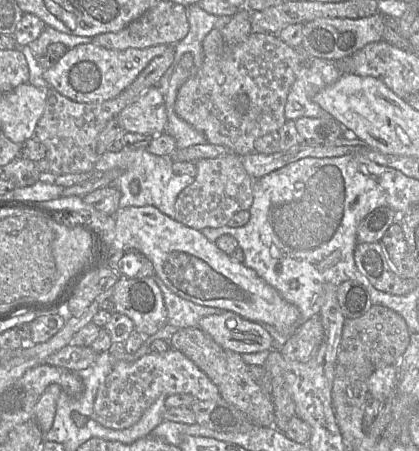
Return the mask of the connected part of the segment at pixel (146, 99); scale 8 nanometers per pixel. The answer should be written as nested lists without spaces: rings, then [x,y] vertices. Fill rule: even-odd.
[[[157,87],[144,92],[134,103],[125,107],[116,117],[127,132],[157,136],[167,125],[165,100]]]

